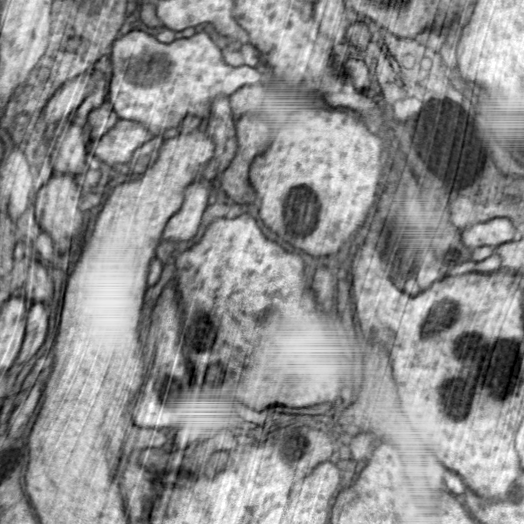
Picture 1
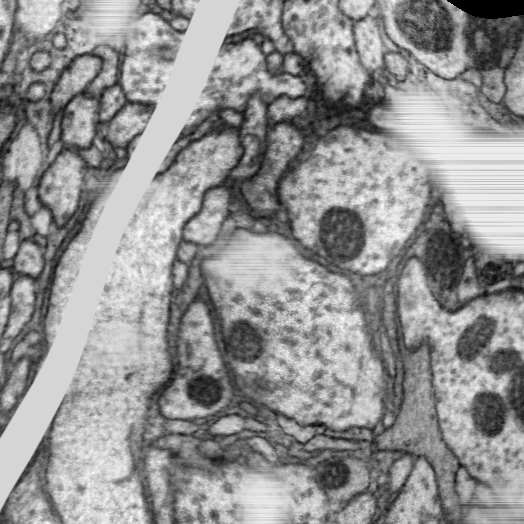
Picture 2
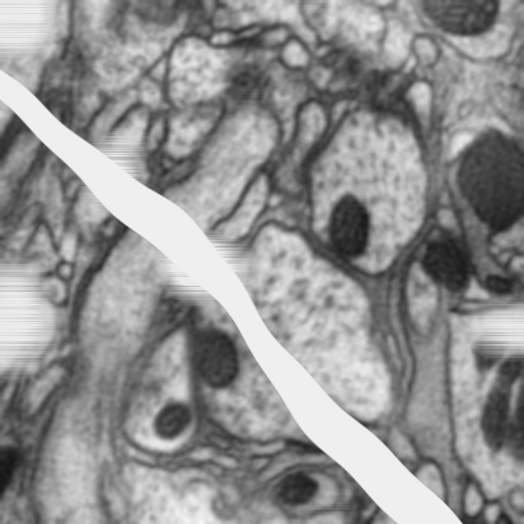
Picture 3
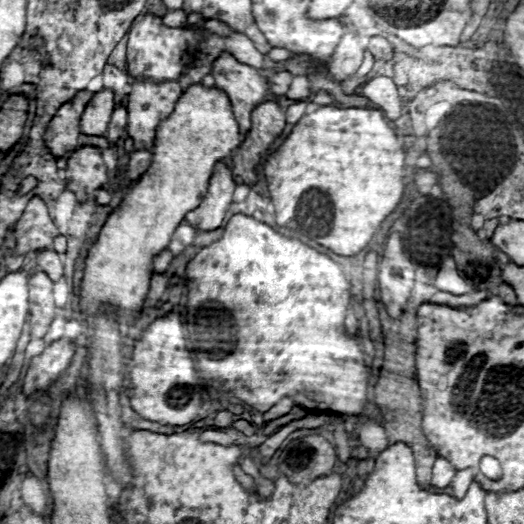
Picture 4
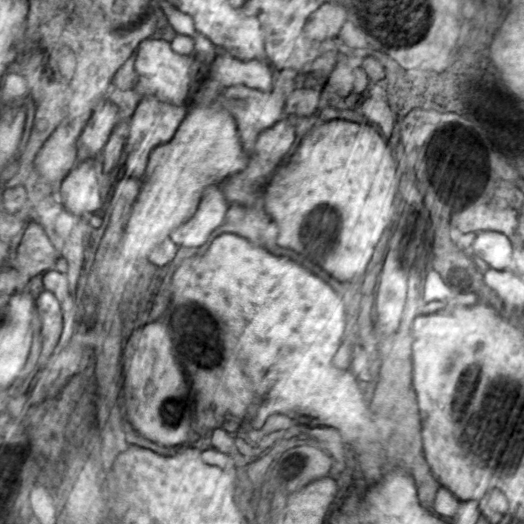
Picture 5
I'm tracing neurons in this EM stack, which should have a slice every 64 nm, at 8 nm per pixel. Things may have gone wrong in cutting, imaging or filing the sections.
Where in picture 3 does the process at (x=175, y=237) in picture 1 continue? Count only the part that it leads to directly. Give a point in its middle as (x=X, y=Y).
(x=255, y=201)

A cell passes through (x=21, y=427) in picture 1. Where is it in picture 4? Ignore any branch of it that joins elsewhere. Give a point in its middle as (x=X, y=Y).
(x=43, y=371)

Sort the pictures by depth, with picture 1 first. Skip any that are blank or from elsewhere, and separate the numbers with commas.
1, 2, 3, 4, 5

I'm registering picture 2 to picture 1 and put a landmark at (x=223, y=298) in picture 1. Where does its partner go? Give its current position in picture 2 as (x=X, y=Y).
(x=267, y=314)

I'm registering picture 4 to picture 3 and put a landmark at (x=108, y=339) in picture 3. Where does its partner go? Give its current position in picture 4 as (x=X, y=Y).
(x=107, y=319)

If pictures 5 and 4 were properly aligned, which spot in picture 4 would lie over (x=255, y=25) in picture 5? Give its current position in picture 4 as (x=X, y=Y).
(x=247, y=0)

